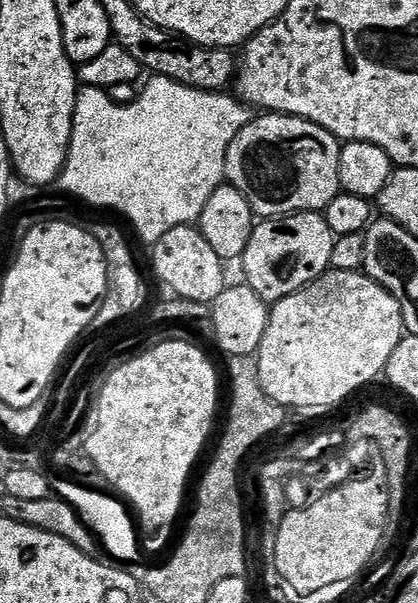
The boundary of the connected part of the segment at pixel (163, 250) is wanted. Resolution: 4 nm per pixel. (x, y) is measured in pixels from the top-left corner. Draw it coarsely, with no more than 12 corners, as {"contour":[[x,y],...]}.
{"contour":[[198,227],[153,245],[168,293],[210,306],[228,287],[225,261]]}

